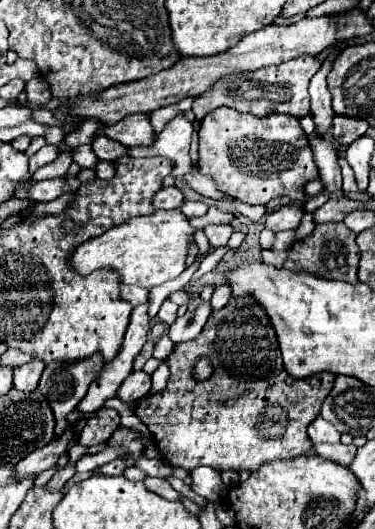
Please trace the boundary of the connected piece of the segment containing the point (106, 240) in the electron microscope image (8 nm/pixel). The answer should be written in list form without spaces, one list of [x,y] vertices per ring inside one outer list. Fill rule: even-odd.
[[[179,209],[155,211],[147,217],[133,217],[127,223],[81,243],[71,253],[69,265],[81,275],[89,275],[97,269],[111,269],[119,273],[121,283],[151,289],[179,277],[185,271],[187,243],[193,233],[195,229],[187,223],[187,217]]]

